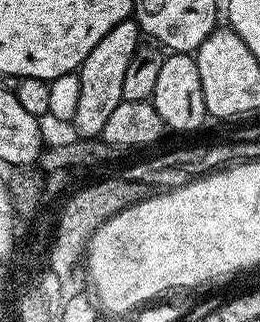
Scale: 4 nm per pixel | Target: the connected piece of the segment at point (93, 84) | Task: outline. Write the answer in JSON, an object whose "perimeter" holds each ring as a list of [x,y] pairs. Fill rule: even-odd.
{"perimeter":[[[130,19],[120,21],[87,55],[87,59],[80,67],[79,104],[71,122],[72,128],[77,128],[76,136],[100,138],[103,127],[107,127],[107,119],[111,119],[111,111],[119,107],[123,95],[123,78],[127,76],[127,63],[135,55],[135,51],[142,44],[143,34],[137,22]]]}

